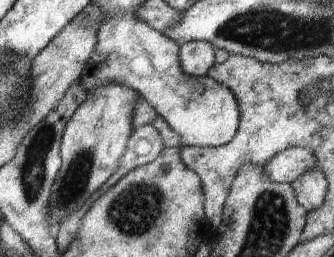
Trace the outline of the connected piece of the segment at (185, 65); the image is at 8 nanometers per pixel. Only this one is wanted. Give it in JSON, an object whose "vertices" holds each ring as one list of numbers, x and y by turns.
{"vertices":[[191,40,178,45,177,59,179,59,179,69,193,77,203,77,207,70,215,64,215,48,207,41]]}

